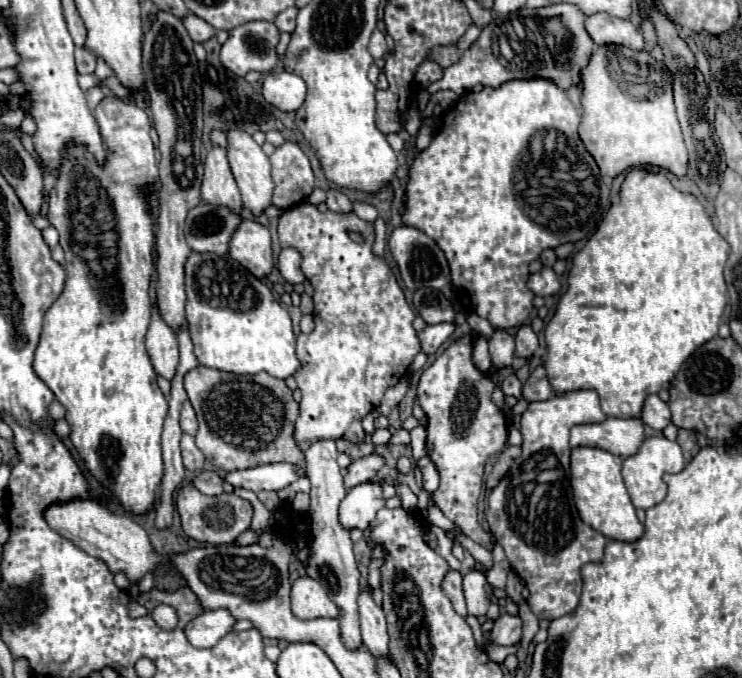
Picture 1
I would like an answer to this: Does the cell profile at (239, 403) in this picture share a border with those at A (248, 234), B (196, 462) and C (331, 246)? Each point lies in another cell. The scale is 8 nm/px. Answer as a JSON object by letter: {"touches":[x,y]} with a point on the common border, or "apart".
{"A":"apart","B":{"touches":[200,450]},"C":{"touches":[294,429]}}

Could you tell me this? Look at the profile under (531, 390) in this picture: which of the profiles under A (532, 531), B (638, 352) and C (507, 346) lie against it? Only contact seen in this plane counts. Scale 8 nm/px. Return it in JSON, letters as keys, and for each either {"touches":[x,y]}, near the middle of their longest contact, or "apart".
{"A":{"touches":[543,400]},"B":{"touches":[547,378]},"C":"apart"}

